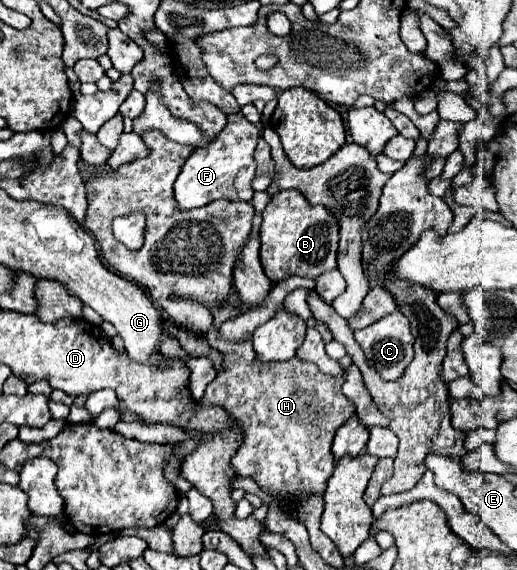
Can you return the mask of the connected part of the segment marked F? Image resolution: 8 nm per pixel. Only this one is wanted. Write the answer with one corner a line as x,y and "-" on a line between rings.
160,80
152,82
152,86
148,88
146,96
146,108
144,112
134,120
134,128
136,134
144,134
150,130
158,130
162,132
168,140
178,142
178,144
190,144
194,146
194,150
190,152
190,156
186,158
186,162
182,164
182,170
176,178
176,200
180,204
180,208
190,210
190,208
200,208
212,200
224,198
224,200
250,200
254,190
250,186
254,172
256,172
256,160
254,160
254,150
256,144
260,140
260,130
258,126
250,124
242,112
230,114
228,116
228,124
224,126
224,130
214,136
212,140
208,140
208,136
190,120
182,120
176,118
164,104
162,104
162,94
160,94

